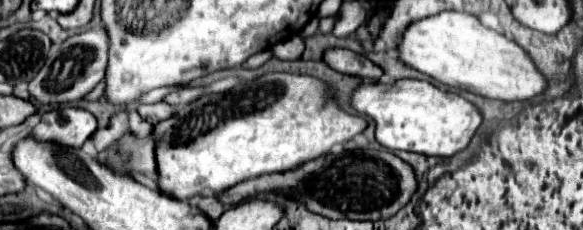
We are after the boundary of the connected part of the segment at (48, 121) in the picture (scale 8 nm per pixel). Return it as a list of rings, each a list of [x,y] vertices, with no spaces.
[[[64,107],[42,115],[42,121],[30,131],[36,141],[52,141],[64,147],[82,147],[82,143],[96,131],[96,119],[84,109]]]

